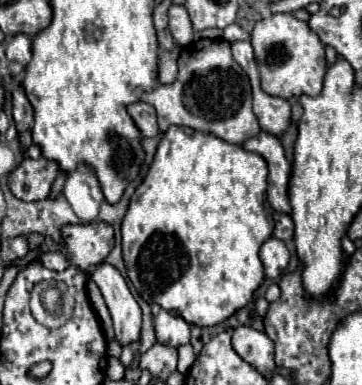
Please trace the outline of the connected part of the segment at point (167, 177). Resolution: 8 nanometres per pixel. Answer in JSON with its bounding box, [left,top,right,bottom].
[122,125,274,327]

